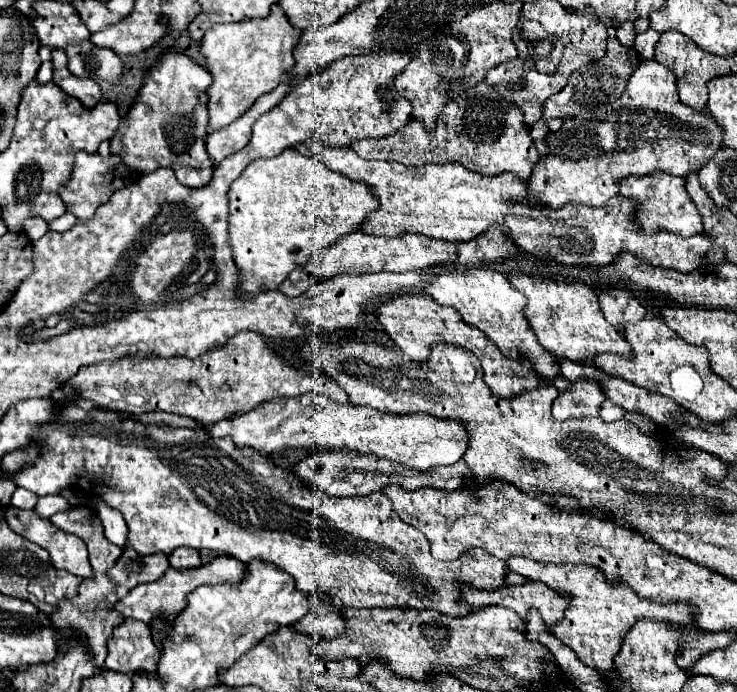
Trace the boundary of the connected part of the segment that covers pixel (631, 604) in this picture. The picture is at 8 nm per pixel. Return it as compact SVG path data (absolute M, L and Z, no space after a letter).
M510 557L508 567L510 567L510 571L524 575L528 581L544 583L546 587L554 589L556 593L568 597L570 603L566 607L564 617L548 631L556 639L560 639L564 645L568 645L584 665L588 665L600 673L608 673L608 669L612 669L612 661L614 661L616 653L620 651L624 637L630 633L630 629L636 625L638 619L666 621L666 623L678 625L680 633L684 633L686 625L694 625L696 609L692 609L680 601L676 601L676 603L674 601L672 603L646 601L646 599L638 597L632 589L628 589L628 585L624 585L622 581L612 583L604 577L604 573L600 573L600 569L594 569L590 565L568 565L568 563L554 565L554 563L532 561L528 557Z

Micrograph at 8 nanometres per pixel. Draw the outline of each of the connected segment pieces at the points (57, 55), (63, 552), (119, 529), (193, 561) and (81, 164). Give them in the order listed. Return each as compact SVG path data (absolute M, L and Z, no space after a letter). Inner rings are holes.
M56 49L52 53L52 63L54 63L54 83L62 87L70 97L76 97L84 107L92 109L100 101L100 87L92 79L80 79L74 77L68 71L66 65L66 53Z
M6 507L4 511L4 517L8 521L8 525L20 533L22 537L26 537L28 541L40 545L42 549L46 549L50 553L50 561L56 569L64 569L68 573L74 573L74 575L80 575L80 577L92 577L94 571L90 567L90 561L88 561L88 551L86 551L86 545L80 537L76 535L68 535L60 529L56 529L56 525L52 525L50 519L44 519L44 517L38 517L36 511L20 511L16 507Z
M96 501L96 515L102 521L105 537L108 537L113 544L124 548L126 546L128 528L119 511L114 511L112 507L108 507L104 501Z
M190 547L176 549L168 557L168 561L174 569L196 569L196 567L200 567L200 555L196 549L190 549Z
M76 153L76 161L74 161L74 169L72 169L72 177L68 179L68 185L64 185L64 189L60 189L60 197L66 205L66 209L76 215L78 219L92 219L94 211L108 201L110 193L116 189L122 189L130 183L134 183L138 177L132 169L128 169L124 165L124 161L120 161L120 157L110 155L110 157L100 157L98 153Z

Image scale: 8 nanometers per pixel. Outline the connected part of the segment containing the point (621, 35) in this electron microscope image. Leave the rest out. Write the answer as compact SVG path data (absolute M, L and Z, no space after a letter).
M624 23L624 25L620 25L616 37L618 37L618 41L620 41L624 47L632 47L632 45L634 45L634 39L636 39L634 25L632 25L632 23Z

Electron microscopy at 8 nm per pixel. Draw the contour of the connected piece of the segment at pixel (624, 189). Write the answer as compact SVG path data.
M652 173L648 177L628 177L620 181L620 195L634 199L638 203L638 219L642 223L642 233L656 233L658 229L666 229L680 237L692 237L704 231L700 213L684 187L684 177L676 177L670 173Z

